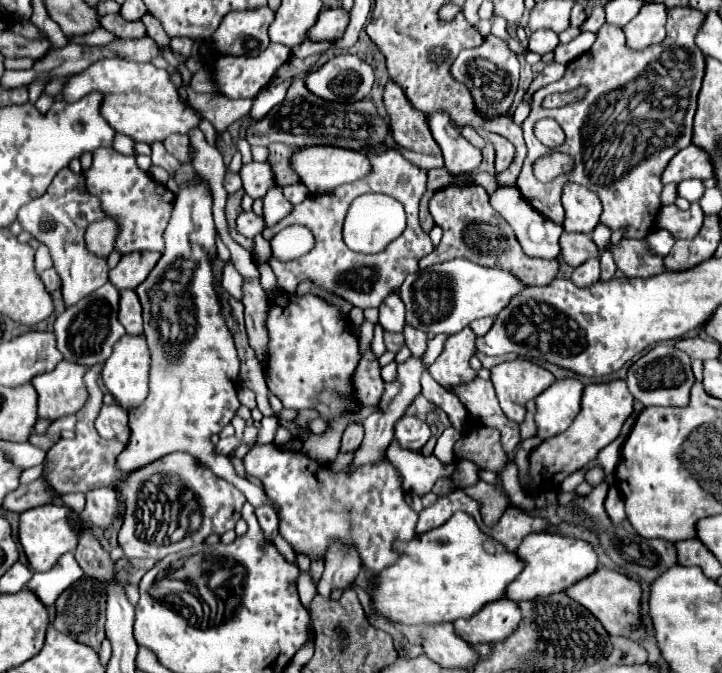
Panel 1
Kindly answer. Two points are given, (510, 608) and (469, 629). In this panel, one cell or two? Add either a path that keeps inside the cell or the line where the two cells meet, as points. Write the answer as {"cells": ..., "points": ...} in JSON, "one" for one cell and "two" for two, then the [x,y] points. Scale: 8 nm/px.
{"cells":"one","points":[[494,615],[488,632]]}

